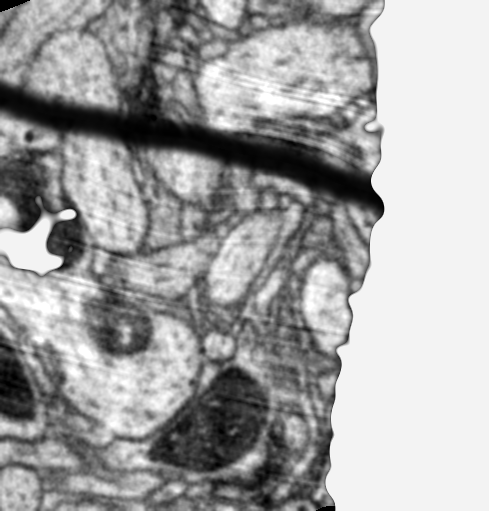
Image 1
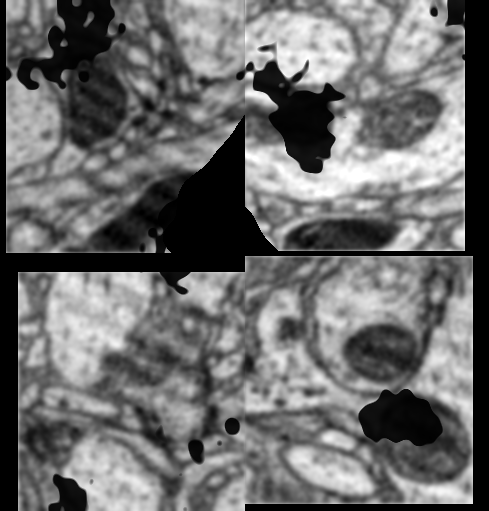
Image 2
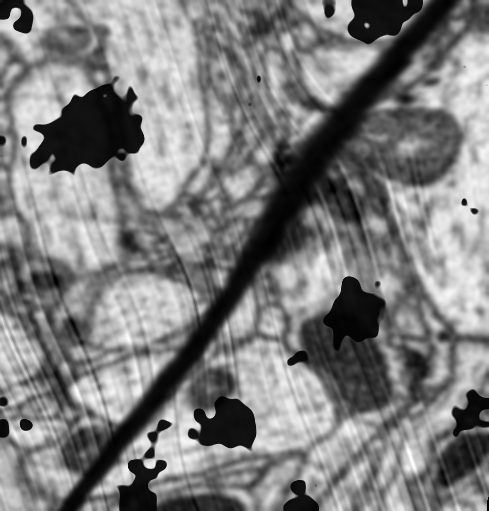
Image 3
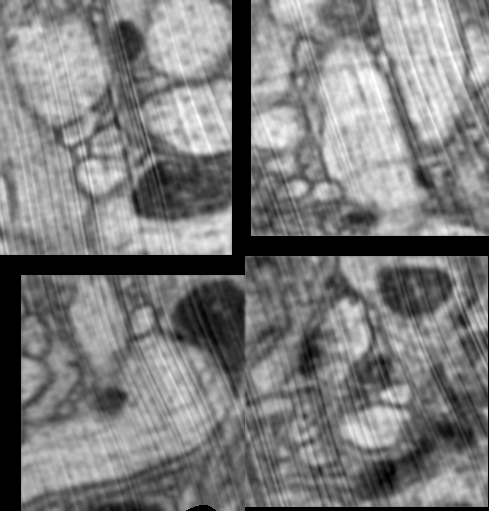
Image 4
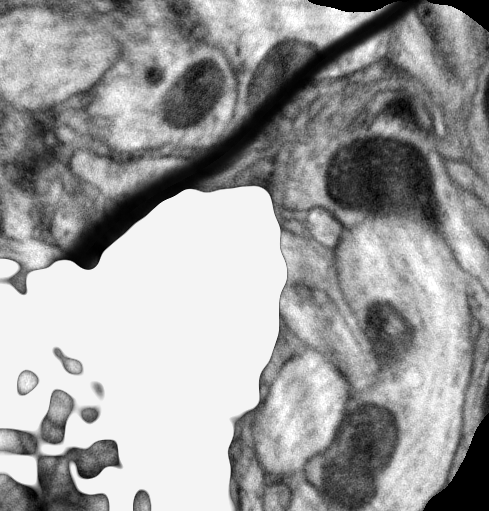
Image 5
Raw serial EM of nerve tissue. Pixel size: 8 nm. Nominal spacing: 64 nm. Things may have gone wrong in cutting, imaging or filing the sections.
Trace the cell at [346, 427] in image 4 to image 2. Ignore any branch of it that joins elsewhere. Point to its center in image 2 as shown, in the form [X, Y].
[342, 475]

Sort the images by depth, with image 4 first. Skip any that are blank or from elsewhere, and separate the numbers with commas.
4, 3, 5, 1, 2

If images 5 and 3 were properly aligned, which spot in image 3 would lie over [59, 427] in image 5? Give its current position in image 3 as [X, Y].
[8, 188]

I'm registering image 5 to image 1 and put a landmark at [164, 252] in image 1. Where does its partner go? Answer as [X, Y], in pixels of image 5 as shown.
[300, 333]

